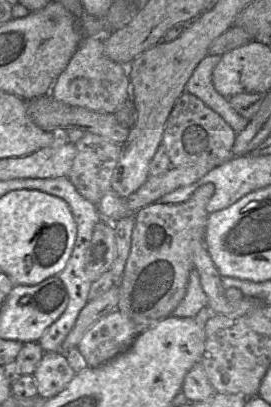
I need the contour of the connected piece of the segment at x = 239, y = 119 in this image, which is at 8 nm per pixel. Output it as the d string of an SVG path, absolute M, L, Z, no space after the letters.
M206 55L195 68L185 85L185 91L199 98L207 107L219 114L236 132L242 132L249 120L238 114L228 98L219 94L212 83L212 72L222 55Z

